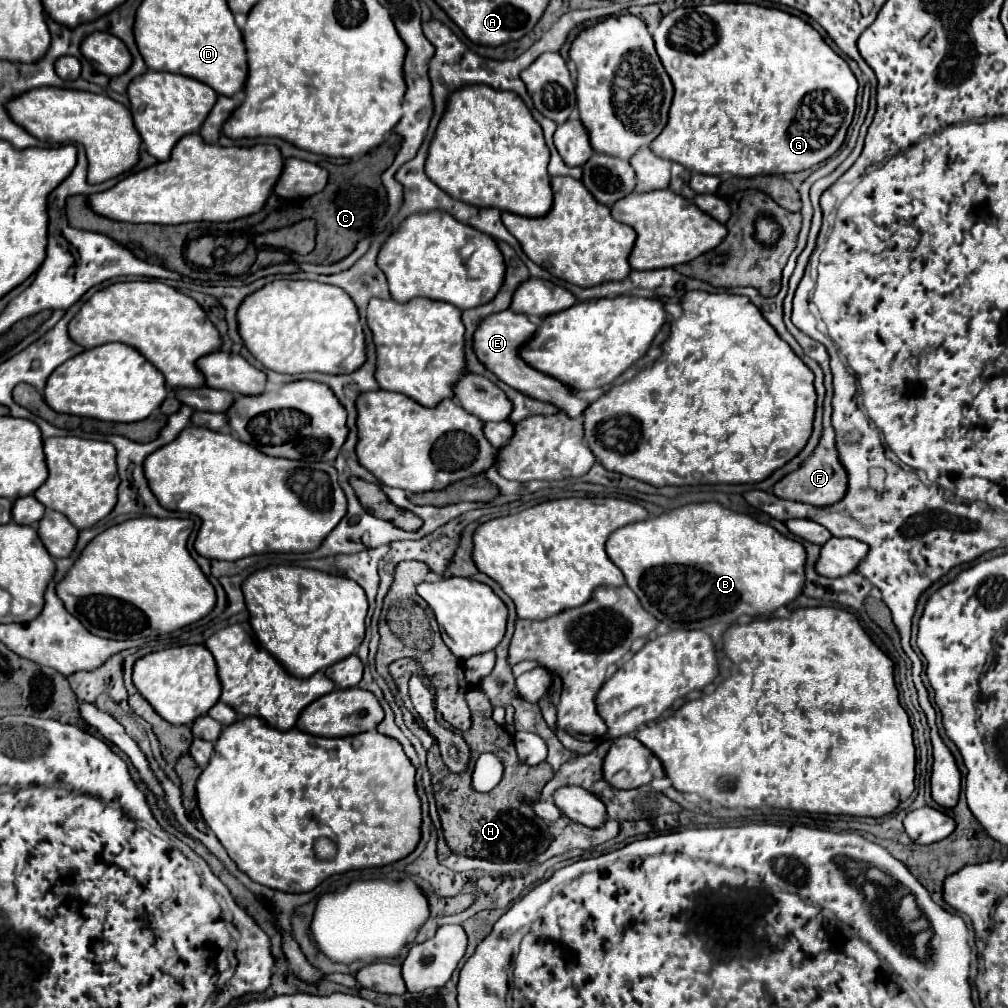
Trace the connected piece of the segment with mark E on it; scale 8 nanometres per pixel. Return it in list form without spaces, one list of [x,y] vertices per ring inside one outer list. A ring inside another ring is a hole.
[[[502,310],[498,314],[490,314],[478,324],[478,328],[472,336],[474,354],[504,384],[508,384],[508,386],[512,386],[512,388],[516,388],[522,394],[528,394],[532,398],[552,402],[558,410],[564,410],[568,416],[580,416],[584,412],[584,408],[588,406],[586,400],[576,398],[568,386],[560,384],[558,380],[552,380],[546,374],[536,372],[522,358],[518,358],[518,348],[524,344],[524,340],[528,340],[532,336],[532,332],[536,332],[536,328],[538,326],[528,316],[512,312],[512,310]]]

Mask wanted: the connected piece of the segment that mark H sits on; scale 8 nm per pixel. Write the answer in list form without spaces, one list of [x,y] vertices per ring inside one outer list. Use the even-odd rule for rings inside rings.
[[[478,688],[470,690],[466,694],[466,702],[472,712],[472,728],[468,732],[460,732],[450,726],[450,730],[460,734],[470,746],[472,760],[468,768],[462,774],[454,774],[442,762],[438,744],[432,744],[428,750],[428,770],[432,776],[432,788],[438,806],[438,816],[442,820],[444,838],[452,848],[452,852],[462,856],[488,858],[492,862],[512,862],[512,860],[530,862],[534,856],[542,854],[552,840],[548,826],[544,822],[538,822],[536,814],[532,812],[532,802],[540,796],[542,786],[554,776],[554,770],[550,768],[548,762],[540,762],[538,766],[528,766],[518,760],[510,732],[492,720],[492,704],[482,690]],[[476,752],[494,752],[504,764],[504,776],[500,784],[486,794],[474,792],[470,786]]]

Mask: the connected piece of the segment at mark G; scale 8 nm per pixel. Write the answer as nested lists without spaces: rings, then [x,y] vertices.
[[[718,2],[710,6],[696,6],[696,8],[676,8],[668,16],[662,18],[660,26],[654,30],[654,42],[658,56],[672,78],[674,84],[674,100],[668,112],[668,124],[664,126],[664,132],[656,136],[656,142],[650,144],[650,150],[660,156],[668,158],[672,162],[682,164],[690,172],[698,174],[712,174],[723,179],[728,177],[749,178],[755,176],[770,176],[770,174],[785,175],[788,172],[800,172],[808,170],[824,160],[828,160],[844,142],[848,126],[854,116],[854,106],[856,106],[856,90],[858,82],[852,70],[848,68],[846,60],[842,60],[826,42],[824,38],[804,20],[798,16],[792,16],[788,12],[782,12],[778,8],[768,8],[758,6],[758,4],[734,4],[734,2]]]

